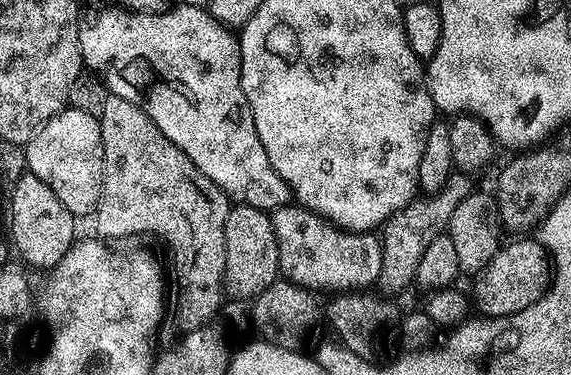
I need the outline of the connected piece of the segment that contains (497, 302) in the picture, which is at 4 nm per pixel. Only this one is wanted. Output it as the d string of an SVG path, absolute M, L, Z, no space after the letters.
M536 238L517 239L502 245L474 279L477 280L473 283L473 295L471 291L472 306L474 303L485 314L482 316L500 321L527 309L527 305L535 305L545 295L551 282L551 259Z

